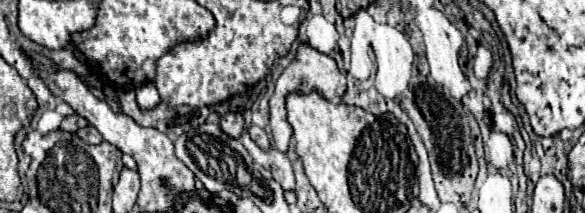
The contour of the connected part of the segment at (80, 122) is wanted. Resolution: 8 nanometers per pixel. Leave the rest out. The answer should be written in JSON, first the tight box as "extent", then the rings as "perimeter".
{"extent":[60,114,88,132],"perimeter":[[[72,114],[72,116],[66,116],[66,118],[62,120],[60,130],[64,130],[64,132],[76,132],[78,128],[84,128],[86,126],[88,126],[88,120],[84,120],[84,118],[78,116],[78,114]]]}

